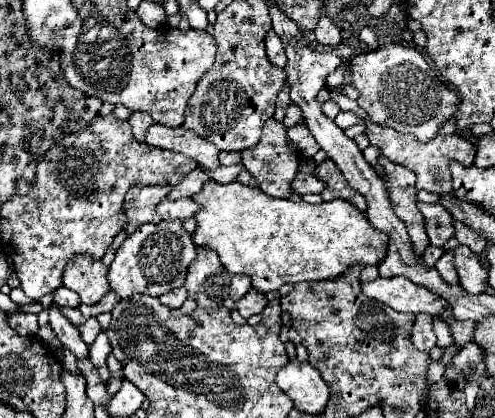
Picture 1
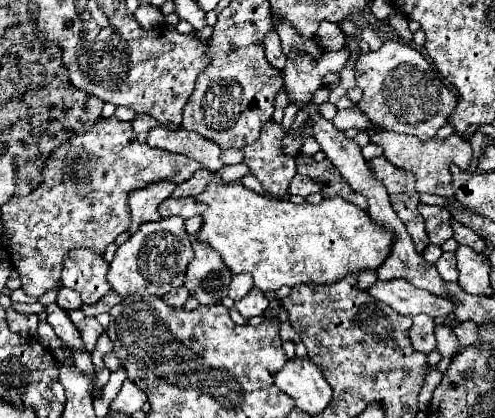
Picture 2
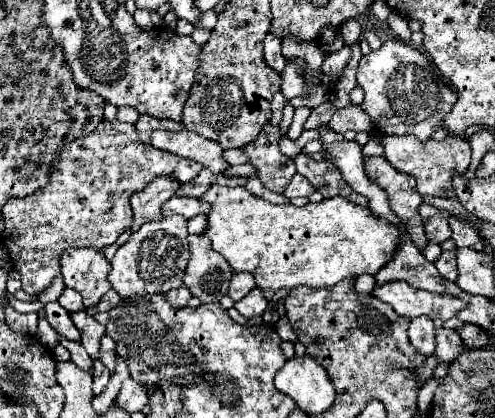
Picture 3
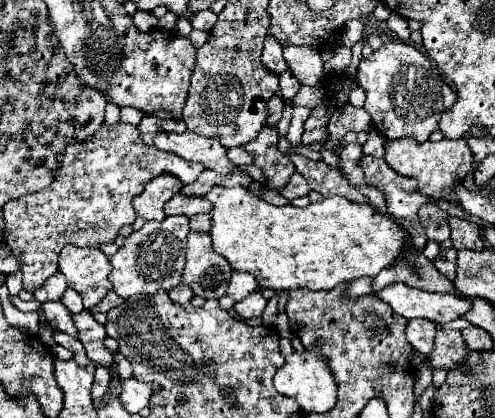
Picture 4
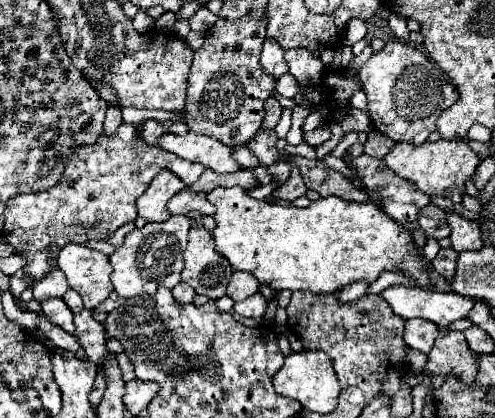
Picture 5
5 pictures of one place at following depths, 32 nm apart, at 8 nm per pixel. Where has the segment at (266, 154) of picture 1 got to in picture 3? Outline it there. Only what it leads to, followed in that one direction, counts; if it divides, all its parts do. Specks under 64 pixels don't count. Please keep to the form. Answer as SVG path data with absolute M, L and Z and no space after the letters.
M268 122L264 124L260 136L252 144L244 146L244 152L250 158L258 180L276 194L282 194L296 174L294 160L280 152L280 138L280 128Z

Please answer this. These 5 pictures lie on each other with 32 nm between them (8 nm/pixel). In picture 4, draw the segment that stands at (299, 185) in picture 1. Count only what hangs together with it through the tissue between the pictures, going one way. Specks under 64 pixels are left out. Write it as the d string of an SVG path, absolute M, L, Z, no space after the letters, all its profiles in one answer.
M294 172L288 188L284 188L284 192L280 192L280 194L282 194L284 198L292 200L292 198L296 198L296 196L308 196L310 192L312 192L312 188L310 188L310 184L304 180L304 176L300 176L298 172Z

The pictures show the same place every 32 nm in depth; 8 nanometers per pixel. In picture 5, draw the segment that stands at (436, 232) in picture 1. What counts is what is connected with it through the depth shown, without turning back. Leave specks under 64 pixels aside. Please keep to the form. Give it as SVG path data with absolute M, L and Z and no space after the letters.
M426 204L420 212L418 212L418 222L422 226L422 230L426 232L428 238L434 240L442 240L450 236L450 228L446 224L446 212L442 208L438 208L436 204Z

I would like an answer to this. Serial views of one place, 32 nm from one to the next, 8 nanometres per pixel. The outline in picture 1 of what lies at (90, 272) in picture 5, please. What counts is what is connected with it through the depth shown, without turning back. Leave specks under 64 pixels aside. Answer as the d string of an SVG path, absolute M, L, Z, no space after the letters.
M76 256L64 270L64 286L78 292L86 304L96 304L110 288L106 280L106 266L100 260L88 260L88 256Z

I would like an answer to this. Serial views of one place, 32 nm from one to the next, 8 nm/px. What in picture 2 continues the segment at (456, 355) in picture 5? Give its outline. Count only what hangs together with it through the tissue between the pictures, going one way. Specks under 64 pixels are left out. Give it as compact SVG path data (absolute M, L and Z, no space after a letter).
M436 324L434 326L436 338L438 338L438 350L442 356L454 356L456 352L460 352L460 344L456 340L456 336L452 334L452 330L446 324Z

